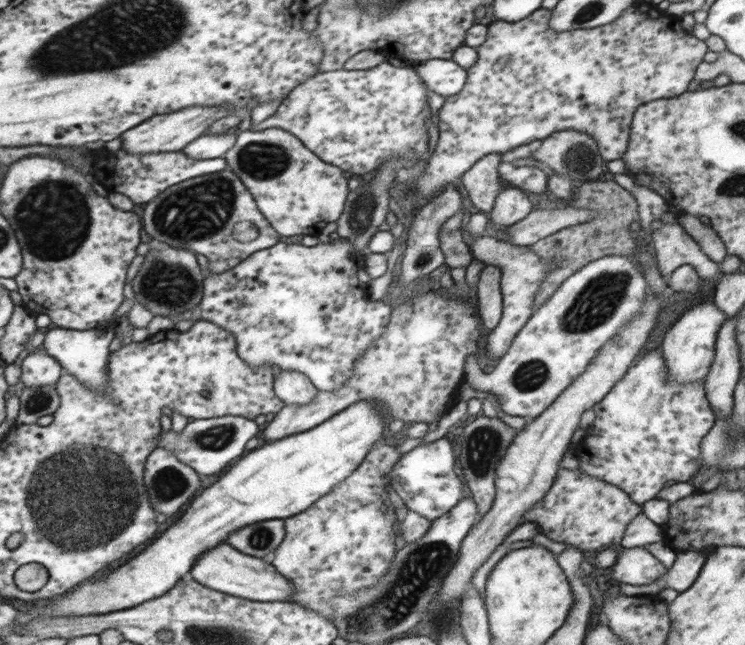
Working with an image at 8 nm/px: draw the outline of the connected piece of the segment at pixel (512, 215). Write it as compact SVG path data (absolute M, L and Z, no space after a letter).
M506 187L502 188L498 194L493 210L488 217L489 222L492 222L496 228L509 228L530 215L530 212L532 212L532 202L530 202L530 196L526 194L526 191L518 187Z

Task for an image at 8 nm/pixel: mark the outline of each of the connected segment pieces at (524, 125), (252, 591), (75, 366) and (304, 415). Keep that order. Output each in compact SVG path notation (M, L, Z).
M637 1L630 8L623 10L622 16L620 16L614 24L610 24L610 26L600 26L600 28L592 28L592 30L556 32L555 30L547 28L550 17L548 11L538 9L529 17L523 18L518 22L511 23L497 19L487 25L485 41L475 48L478 53L478 59L474 62L474 65L467 68L467 79L462 90L453 97L446 97L444 104L438 111L439 123L434 130L436 148L432 154L427 155L427 166L425 167L425 171L417 177L408 193L411 204L420 204L424 199L431 200L437 197L448 185L452 186L453 182L458 182L461 176L467 170L470 170L480 158L486 156L486 154L496 153L502 155L509 150L518 148L518 146L530 144L533 140L543 141L546 136L550 136L554 134L554 132L558 132L558 130L580 130L580 132L588 132L597 142L600 154L606 162L620 159L627 149L633 114L638 106L644 104L644 102L650 102L650 100L657 101L658 98L677 97L679 94L688 91L690 81L695 78L696 67L704 60L704 54L709 51L705 41L689 34L689 32L682 27L681 17L668 15L666 11L659 9L657 5L646 3L645 1Z
M221 542L213 549L205 550L192 565L193 579L212 590L256 602L289 601L293 596L293 584L271 565L269 560L241 553L231 544Z
M112 327L104 331L96 330L67 330L54 328L45 334L44 351L55 358L64 371L73 374L81 383L85 383L92 390L101 391L109 384L108 366L110 362L110 343L115 338Z
M428 290L424 294L418 294L414 299L400 306L393 306L390 323L384 328L382 337L378 337L370 345L365 353L356 359L354 363L354 374L347 381L330 392L329 390L318 390L317 395L310 404L294 405L284 404L275 414L274 419L264 429L264 440L266 443L286 438L292 434L306 432L315 426L321 425L325 420L332 418L341 410L344 410L358 401L374 401L382 408L387 424L395 419L403 420L407 425L413 422L425 422L430 424L440 418L448 406L452 406L455 400L455 392L459 384L464 380L464 364L466 357L472 352L477 352L477 341L483 326L478 308L455 299L446 299L439 291Z

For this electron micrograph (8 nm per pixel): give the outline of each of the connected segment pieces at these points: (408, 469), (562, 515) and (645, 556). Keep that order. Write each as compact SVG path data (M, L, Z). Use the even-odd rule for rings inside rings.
M442 437L437 441L418 445L404 453L394 465L390 483L396 494L405 502L408 510L413 510L432 521L452 510L463 498L465 481L456 463L452 444Z
M559 467L554 484L541 501L523 514L523 520L536 522L550 540L574 545L581 551L606 550L621 544L626 528L641 512L643 507L618 486L586 475L579 469Z
M643 546L625 548L611 566L612 576L630 586L644 586L658 580L668 569Z

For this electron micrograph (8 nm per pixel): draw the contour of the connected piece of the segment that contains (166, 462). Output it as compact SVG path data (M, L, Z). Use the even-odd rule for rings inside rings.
M158 446L149 454L145 469L145 487L152 508L160 516L174 514L200 487L200 476L180 462L173 450Z

